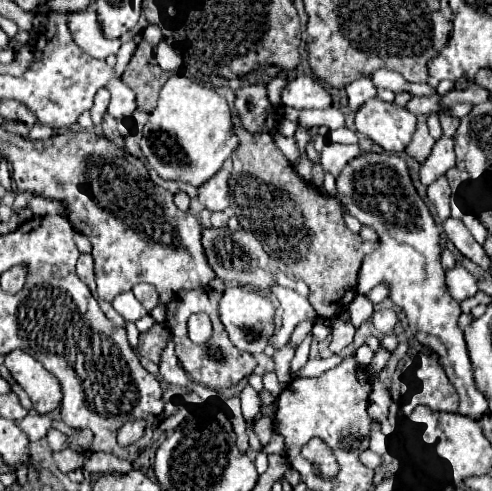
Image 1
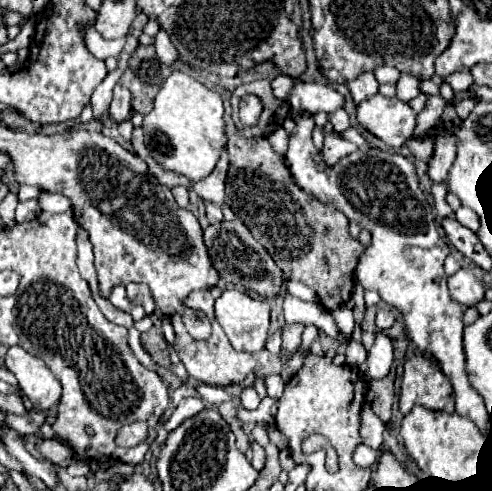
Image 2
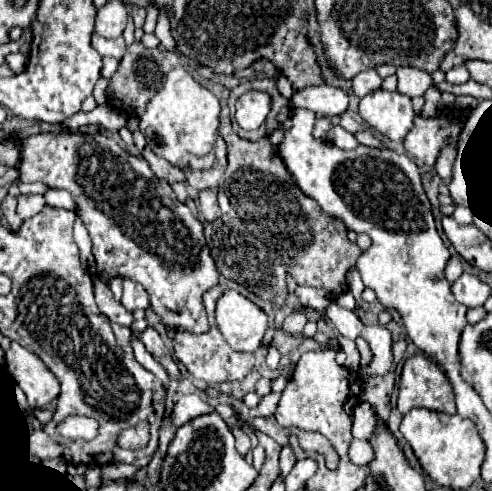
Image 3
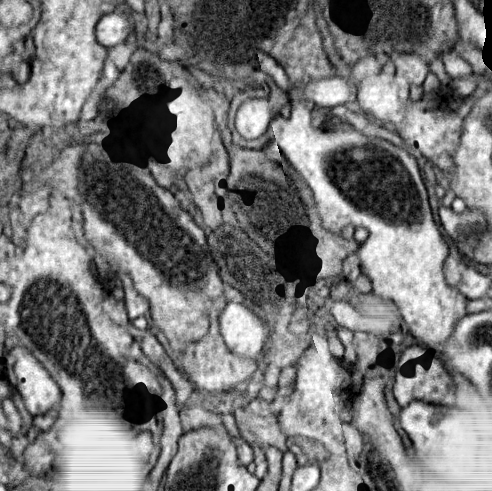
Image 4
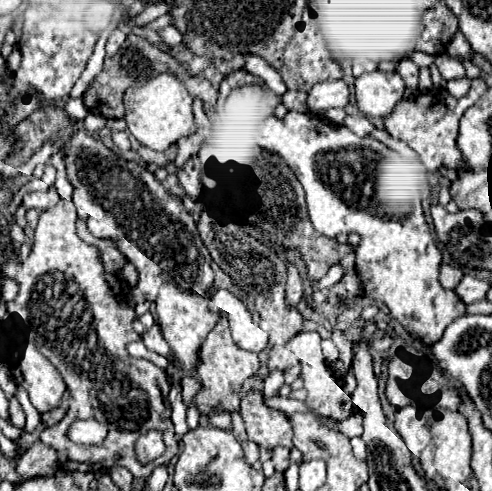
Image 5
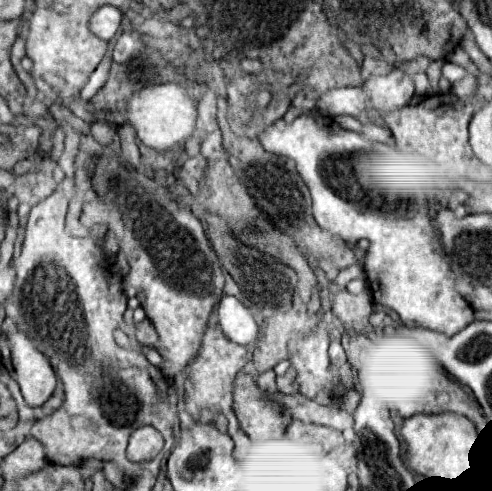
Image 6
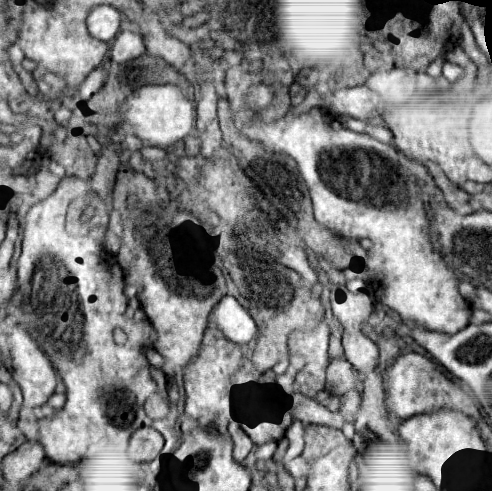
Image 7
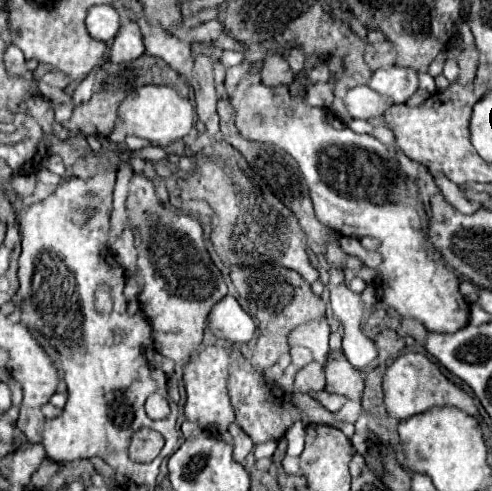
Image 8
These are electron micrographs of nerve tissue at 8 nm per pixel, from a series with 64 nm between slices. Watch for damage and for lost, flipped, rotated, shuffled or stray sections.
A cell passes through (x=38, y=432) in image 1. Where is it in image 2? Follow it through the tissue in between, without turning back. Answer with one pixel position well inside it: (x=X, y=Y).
(x=27, y=425)

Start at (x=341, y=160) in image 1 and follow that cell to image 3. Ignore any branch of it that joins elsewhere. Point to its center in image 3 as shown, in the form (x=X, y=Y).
(x=343, y=139)

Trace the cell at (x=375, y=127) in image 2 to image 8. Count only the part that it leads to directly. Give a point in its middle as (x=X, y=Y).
(x=400, y=83)

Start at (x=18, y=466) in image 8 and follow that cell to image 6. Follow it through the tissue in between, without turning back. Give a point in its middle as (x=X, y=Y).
(x=29, y=458)

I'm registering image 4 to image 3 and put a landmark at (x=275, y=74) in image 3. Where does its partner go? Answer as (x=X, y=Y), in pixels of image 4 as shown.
(x=273, y=65)

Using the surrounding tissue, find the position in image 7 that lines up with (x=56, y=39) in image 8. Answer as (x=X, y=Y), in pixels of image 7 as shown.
(x=56, y=39)

